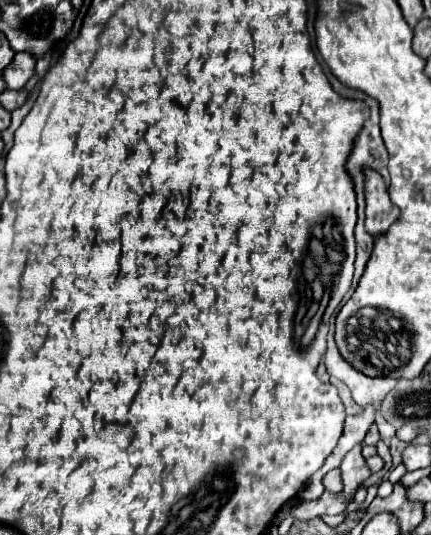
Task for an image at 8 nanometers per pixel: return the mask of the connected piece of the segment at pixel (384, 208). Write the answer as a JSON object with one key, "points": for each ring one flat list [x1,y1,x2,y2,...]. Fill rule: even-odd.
{"points":[[362,168,366,194,366,230,376,238,400,218,400,210,390,202,386,184,372,168]]}

